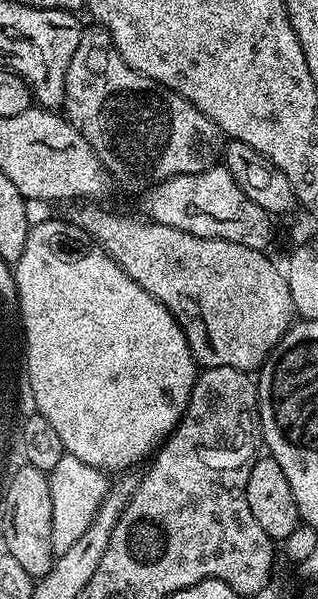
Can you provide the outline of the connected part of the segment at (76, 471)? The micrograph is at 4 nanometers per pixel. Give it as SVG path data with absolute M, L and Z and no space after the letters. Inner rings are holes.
M65 454L52 471L47 472L52 505L52 550L56 555L66 553L90 529L104 499L109 498L109 476L78 457Z

